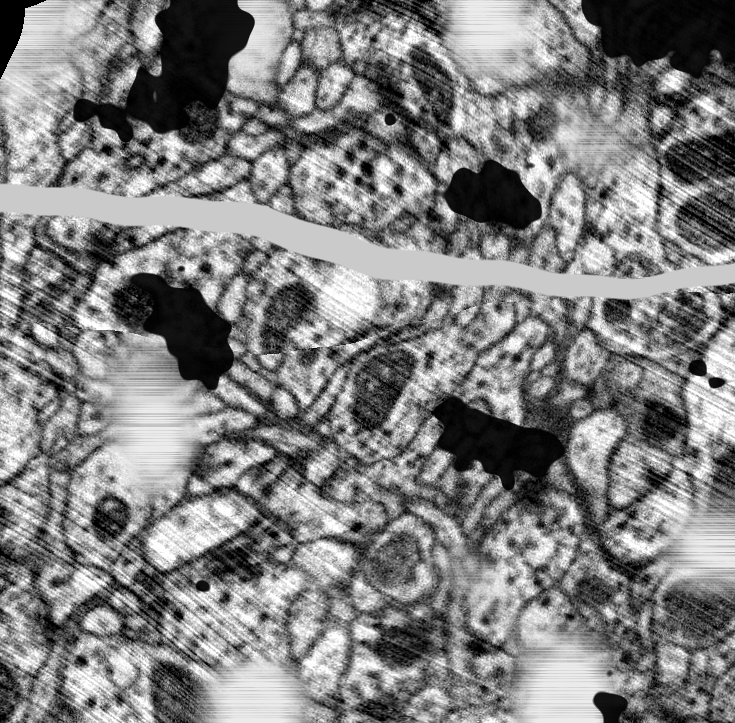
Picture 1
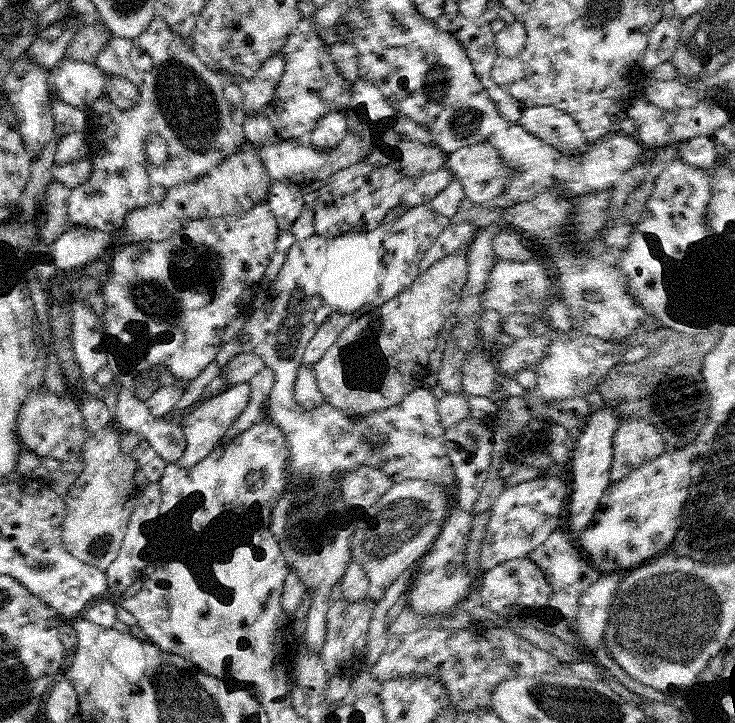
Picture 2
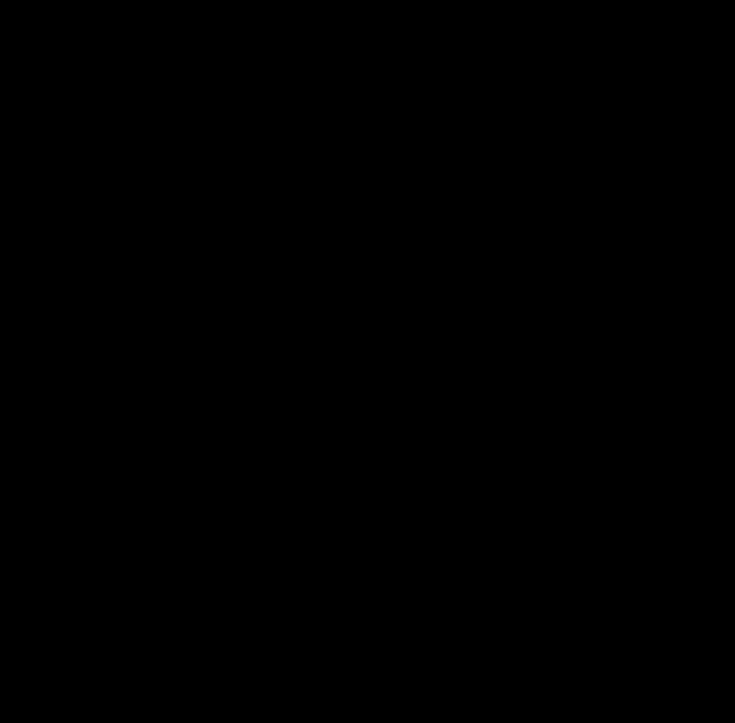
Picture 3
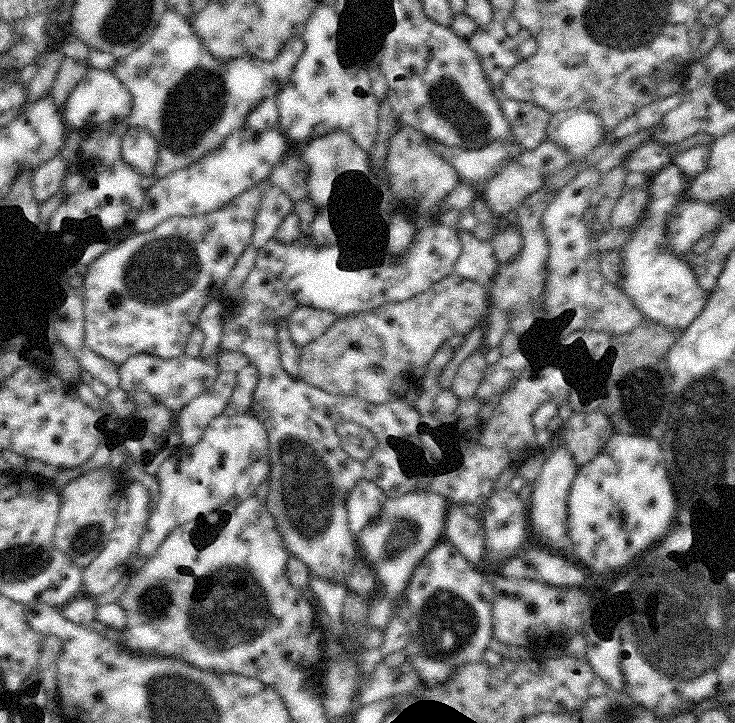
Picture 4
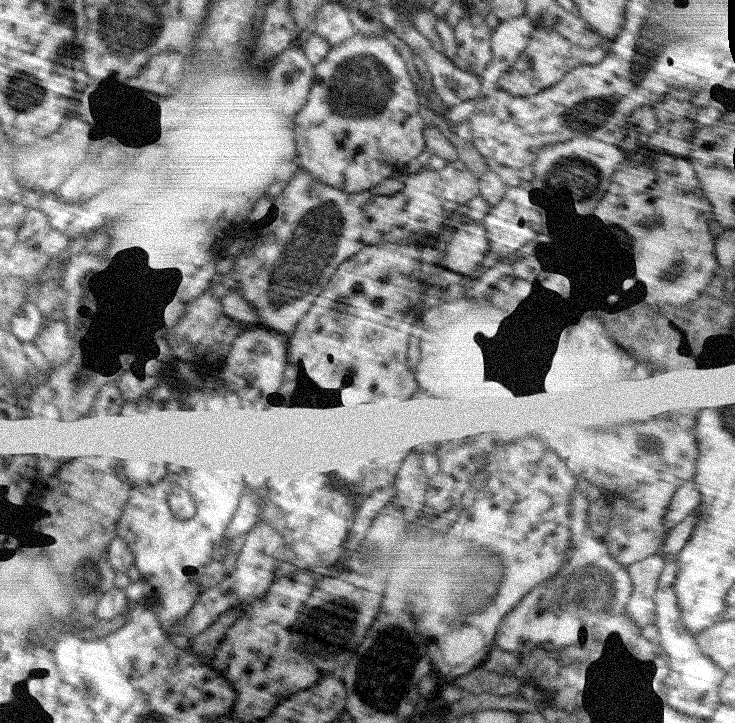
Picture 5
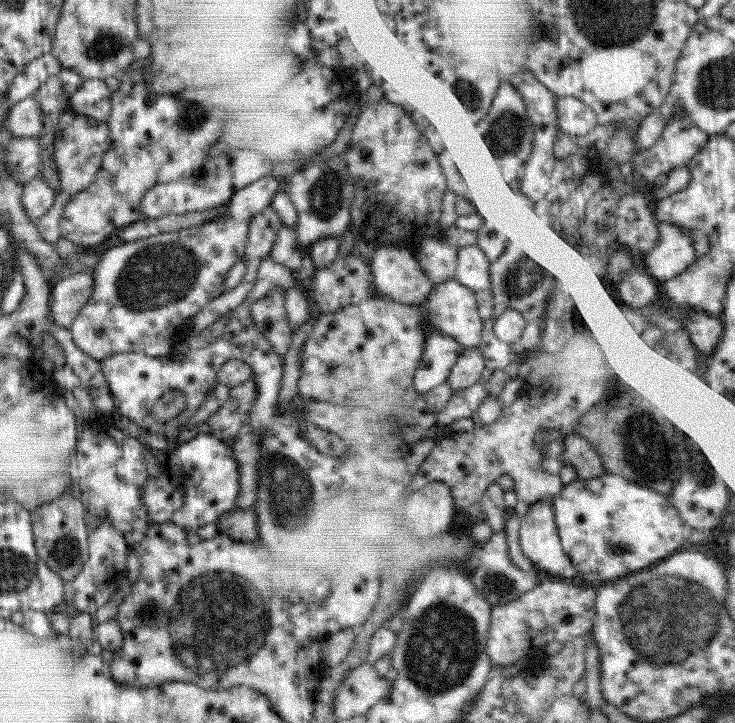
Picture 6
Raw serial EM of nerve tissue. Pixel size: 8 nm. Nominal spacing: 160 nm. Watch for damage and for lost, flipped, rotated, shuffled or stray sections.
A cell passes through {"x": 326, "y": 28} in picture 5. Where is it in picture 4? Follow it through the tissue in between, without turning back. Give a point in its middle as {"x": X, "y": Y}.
{"x": 337, "y": 166}

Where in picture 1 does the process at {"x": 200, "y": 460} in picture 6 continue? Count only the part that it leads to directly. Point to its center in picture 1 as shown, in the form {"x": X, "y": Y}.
{"x": 197, "y": 527}

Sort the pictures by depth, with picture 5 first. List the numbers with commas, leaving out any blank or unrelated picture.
5, 1, 2, 4, 6

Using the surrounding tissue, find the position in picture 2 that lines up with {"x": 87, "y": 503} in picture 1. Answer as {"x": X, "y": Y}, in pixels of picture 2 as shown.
{"x": 87, "y": 510}

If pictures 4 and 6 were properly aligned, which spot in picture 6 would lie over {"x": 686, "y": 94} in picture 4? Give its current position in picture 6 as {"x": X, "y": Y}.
{"x": 671, "y": 91}

